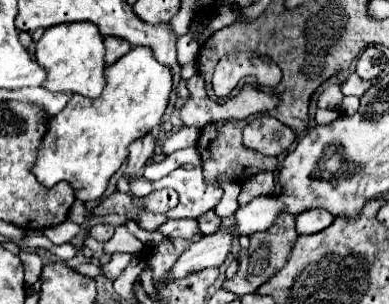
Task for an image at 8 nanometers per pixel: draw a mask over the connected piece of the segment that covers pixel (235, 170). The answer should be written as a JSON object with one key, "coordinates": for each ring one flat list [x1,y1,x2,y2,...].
{"coordinates":[[250,119,244,120,231,120,231,121,219,121,211,125,207,125,203,129,203,135,199,137,197,141,197,149,203,157,203,175,205,175,205,181,211,181,215,183,217,179,217,173,227,173,235,183,241,183,241,179,245,177,251,177,255,173,262,171,276,171,278,169,278,161,275,157,268,157,253,151,253,149,247,149,243,143,241,143,241,131,243,127,249,124]]}

